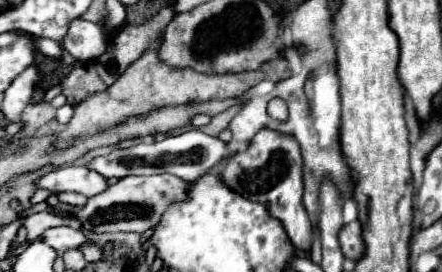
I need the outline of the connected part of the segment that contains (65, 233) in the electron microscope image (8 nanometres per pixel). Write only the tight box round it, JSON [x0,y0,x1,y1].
[42,227,86,255]

